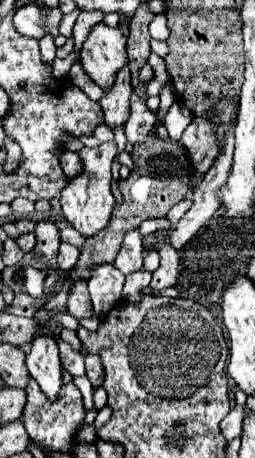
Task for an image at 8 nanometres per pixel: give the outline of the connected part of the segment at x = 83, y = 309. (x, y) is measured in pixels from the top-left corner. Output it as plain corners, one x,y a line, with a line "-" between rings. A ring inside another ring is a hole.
78,279
74,285
72,285
72,293
68,293
68,311
72,317
76,319
82,319
82,317
88,317
92,309
92,303
90,303
90,295
88,295
88,289
86,289
86,281
84,279

